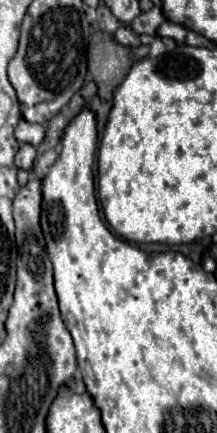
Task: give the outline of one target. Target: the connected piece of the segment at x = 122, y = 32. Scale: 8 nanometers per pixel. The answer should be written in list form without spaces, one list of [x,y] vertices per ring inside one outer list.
[[[121,25],[121,27],[115,31],[115,39],[117,39],[121,45],[127,45],[127,47],[139,47],[139,45],[141,45],[139,35],[137,35],[133,29],[125,27],[125,25]]]

